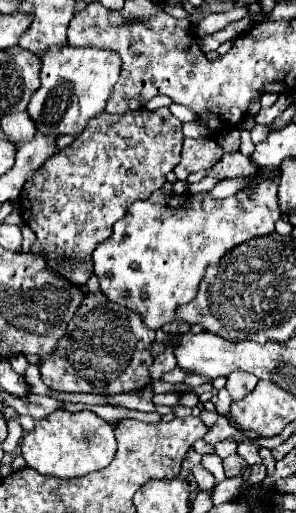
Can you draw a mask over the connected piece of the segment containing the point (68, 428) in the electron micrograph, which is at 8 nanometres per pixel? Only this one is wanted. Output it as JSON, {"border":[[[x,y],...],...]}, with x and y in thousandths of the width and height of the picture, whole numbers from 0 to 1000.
{"border":[[[186,799],[179,807],[125,823],[118,838],[91,842],[71,858],[71,885],[91,908],[145,928],[186,932],[260,932],[341,916],[375,904],[389,881],[395,862],[382,850],[382,830],[301,799]]]}

